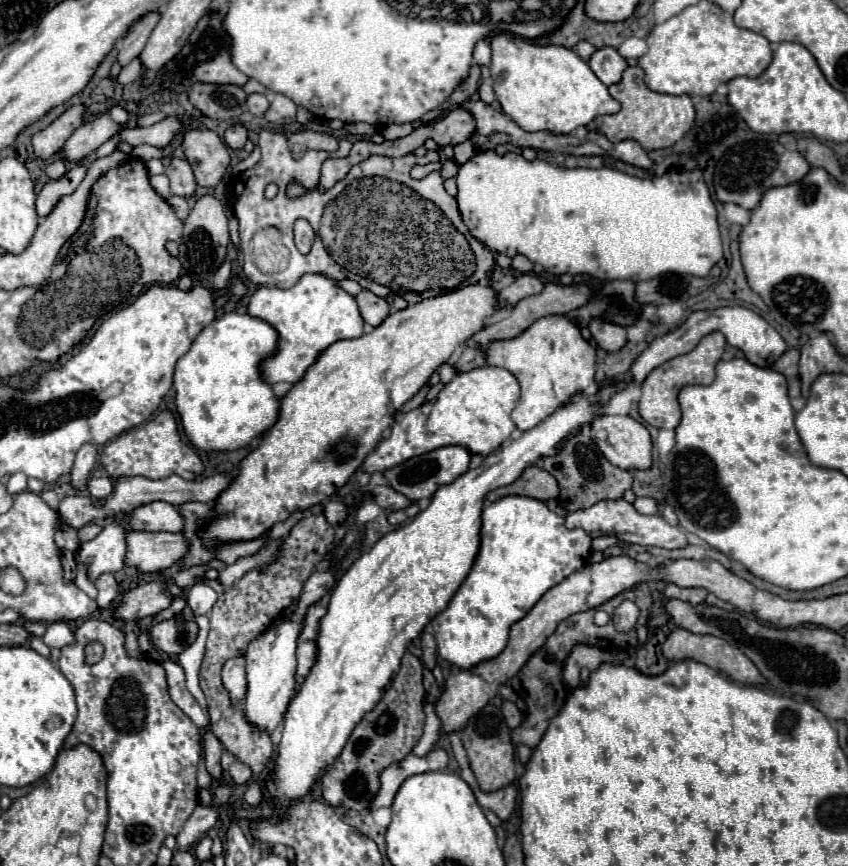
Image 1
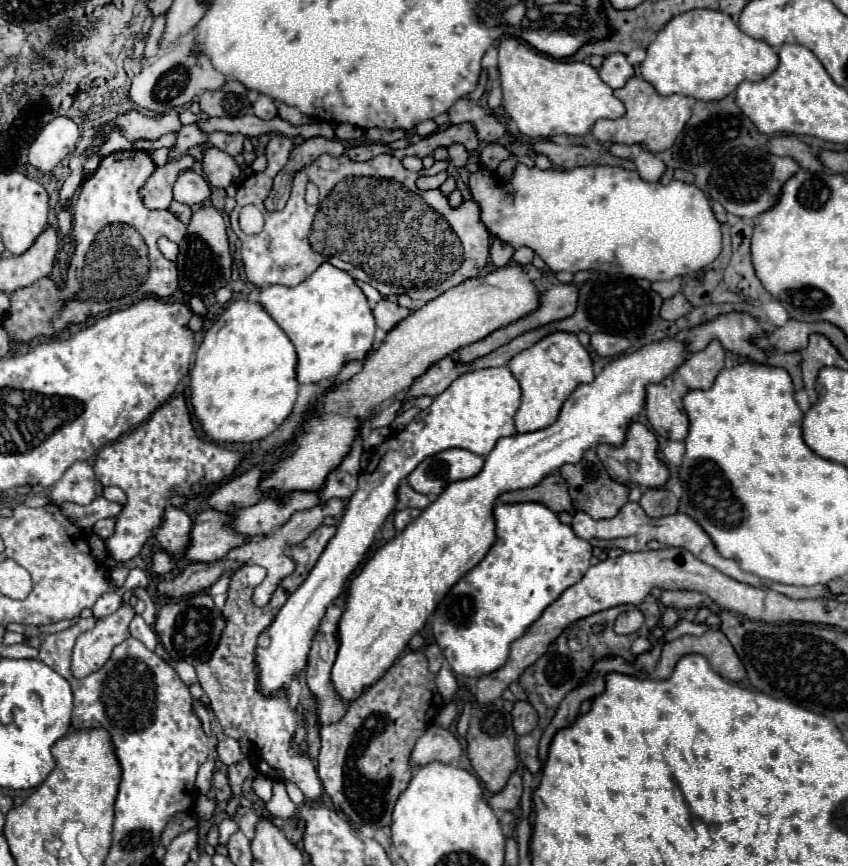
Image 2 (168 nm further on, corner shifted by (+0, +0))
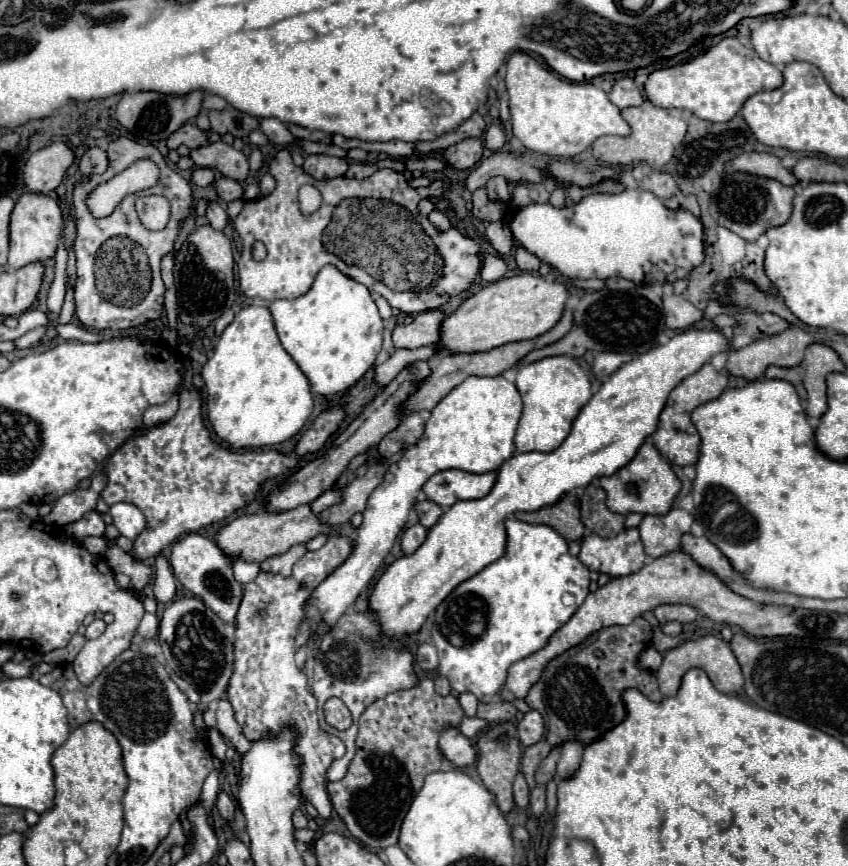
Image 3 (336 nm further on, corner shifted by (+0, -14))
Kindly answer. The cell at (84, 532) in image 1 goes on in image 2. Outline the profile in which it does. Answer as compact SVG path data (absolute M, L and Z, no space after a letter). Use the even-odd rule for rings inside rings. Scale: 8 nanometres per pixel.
M107 518L107 520L99 520L95 526L93 526L93 532L99 536L99 538L107 538L109 534L113 534L113 526L115 526L115 518Z

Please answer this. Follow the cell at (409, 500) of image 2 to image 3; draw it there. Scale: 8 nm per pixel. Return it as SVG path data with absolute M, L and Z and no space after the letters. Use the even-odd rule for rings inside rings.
M423 500L423 502L417 502L415 504L415 510L419 514L419 522L425 526L425 528L431 528L443 514L443 508L431 500Z

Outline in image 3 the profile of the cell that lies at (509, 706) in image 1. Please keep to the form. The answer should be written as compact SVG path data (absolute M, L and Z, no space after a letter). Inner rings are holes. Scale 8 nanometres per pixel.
M531 710L525 714L525 718L519 722L519 740L523 746L531 746L535 742L541 740L545 732L545 726L543 726L543 718L537 710Z

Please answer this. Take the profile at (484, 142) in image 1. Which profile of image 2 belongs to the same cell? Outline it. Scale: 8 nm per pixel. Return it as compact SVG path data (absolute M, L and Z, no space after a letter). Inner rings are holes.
M489 144L485 146L481 152L479 152L479 158L481 158L481 164L489 170L495 170L497 164L505 158L509 158L509 150L501 144Z

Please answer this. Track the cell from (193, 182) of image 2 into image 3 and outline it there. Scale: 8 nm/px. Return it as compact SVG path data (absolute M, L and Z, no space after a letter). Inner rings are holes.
M209 202L207 220L209 220L209 224L211 224L215 230L223 230L223 228L227 226L227 222L229 222L227 212L225 212L217 202Z

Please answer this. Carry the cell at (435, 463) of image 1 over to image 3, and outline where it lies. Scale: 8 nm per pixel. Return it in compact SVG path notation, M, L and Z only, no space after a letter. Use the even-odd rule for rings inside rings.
M443 470L427 480L423 494L443 508L451 508L459 500L477 500L491 492L497 472L471 474L463 470Z

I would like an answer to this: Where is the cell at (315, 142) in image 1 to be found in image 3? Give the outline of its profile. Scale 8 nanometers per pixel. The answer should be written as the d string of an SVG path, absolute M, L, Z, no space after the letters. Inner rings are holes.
M307 156L303 170L313 176L315 180L325 180L325 178L337 178L347 172L349 164L345 158L335 158L335 156Z

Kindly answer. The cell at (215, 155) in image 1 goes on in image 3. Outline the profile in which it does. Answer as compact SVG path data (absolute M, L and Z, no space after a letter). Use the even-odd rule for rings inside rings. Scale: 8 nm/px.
M219 178L215 180L215 188L217 188L217 194L225 200L225 202L233 202L233 200L239 200L243 196L243 188L239 182L235 180L229 180L229 178Z

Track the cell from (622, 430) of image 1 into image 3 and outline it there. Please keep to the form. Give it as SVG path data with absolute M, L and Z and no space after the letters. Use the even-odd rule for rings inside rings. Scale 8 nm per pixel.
M645 442L627 466L619 468L613 476L601 478L601 488L607 492L607 508L611 512L623 516L629 512L639 512L645 516L645 514L665 514L667 510L671 510L673 500L681 490L681 480L675 476L669 462L661 458L657 448Z

